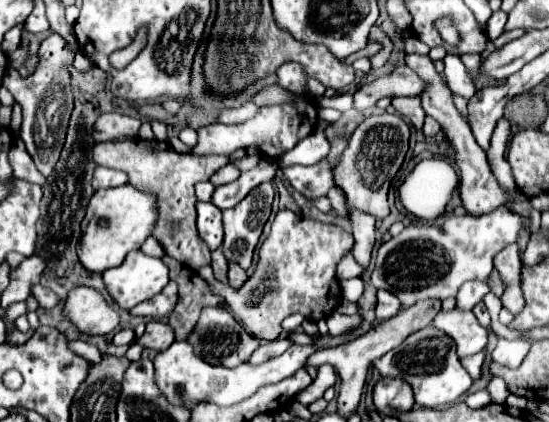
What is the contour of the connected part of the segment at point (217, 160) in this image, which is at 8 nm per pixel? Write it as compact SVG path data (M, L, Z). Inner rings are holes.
M123 139L105 141L95 145L95 163L101 167L119 169L129 175L129 183L143 191L151 191L159 199L159 223L155 225L155 239L165 247L169 257L175 257L183 265L199 269L211 263L211 253L207 245L199 239L195 227L195 183L209 181L209 177L221 169L229 159L225 155L179 155L167 143L143 141L143 139Z

